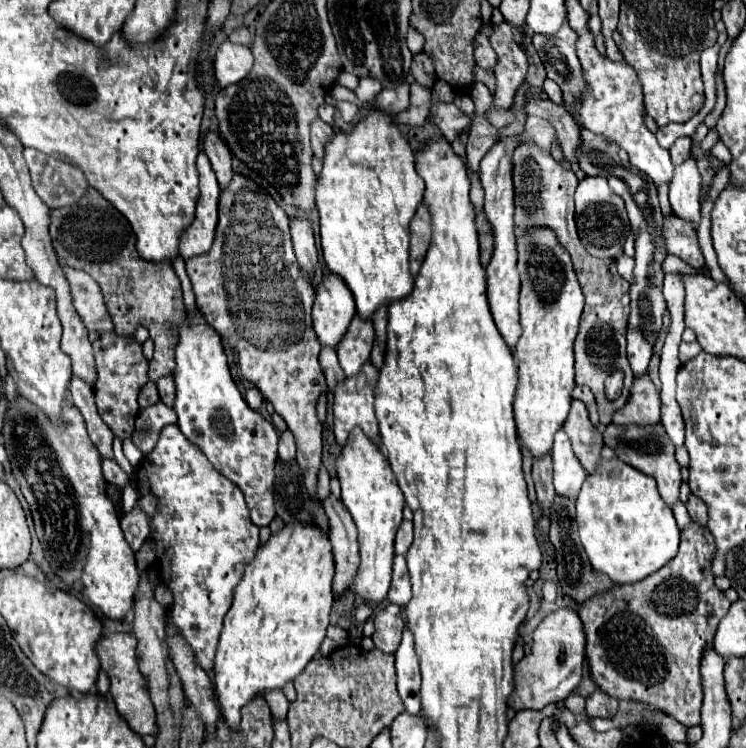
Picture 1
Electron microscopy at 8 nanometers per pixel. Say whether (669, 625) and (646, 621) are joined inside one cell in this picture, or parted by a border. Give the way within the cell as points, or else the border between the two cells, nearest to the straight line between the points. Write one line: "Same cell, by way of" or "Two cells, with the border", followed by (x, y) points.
Same cell, by way of (657, 619)

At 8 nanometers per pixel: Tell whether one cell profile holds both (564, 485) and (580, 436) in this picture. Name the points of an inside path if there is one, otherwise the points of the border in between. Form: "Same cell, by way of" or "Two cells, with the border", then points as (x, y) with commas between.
Two cells, with the border (563, 428), (571, 440), (577, 459), (579, 459), (583, 469), (588, 474)

